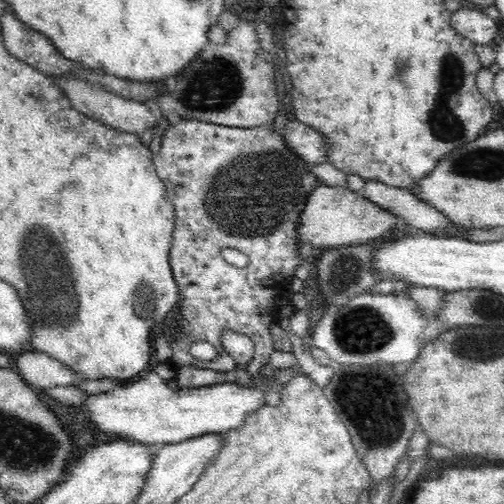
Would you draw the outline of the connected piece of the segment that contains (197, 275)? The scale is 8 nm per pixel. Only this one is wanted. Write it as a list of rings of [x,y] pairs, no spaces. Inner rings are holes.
[[[172,115],[168,116],[167,120],[169,125],[163,131],[161,147],[159,152],[153,155],[153,163],[160,181],[164,183],[168,199],[174,203],[175,210],[175,228],[170,251],[170,262],[176,284],[179,288],[179,299],[175,306],[176,322],[174,322],[170,328],[164,327],[165,337],[169,340],[172,348],[172,357],[169,362],[177,371],[180,370],[180,368],[184,368],[184,366],[190,366],[216,372],[230,372],[230,370],[236,368],[237,364],[234,359],[228,355],[228,352],[224,351],[224,346],[220,340],[222,340],[222,332],[224,332],[224,330],[234,330],[234,332],[238,332],[238,334],[246,334],[246,336],[249,336],[254,342],[255,352],[253,359],[247,365],[247,372],[250,376],[258,378],[261,374],[260,369],[270,360],[270,356],[272,356],[275,351],[270,325],[277,324],[280,321],[278,309],[276,309],[276,302],[282,297],[289,298],[289,296],[282,291],[282,282],[287,282],[288,276],[295,276],[296,268],[304,264],[303,259],[297,258],[300,256],[298,246],[298,222],[300,222],[300,214],[302,214],[302,210],[304,210],[304,206],[306,206],[308,194],[310,194],[312,190],[319,188],[323,182],[310,171],[311,166],[306,164],[306,161],[292,153],[292,149],[290,149],[288,143],[284,141],[284,135],[282,135],[282,132],[278,133],[274,131],[272,129],[272,123],[262,124],[262,126],[252,128],[234,128],[218,124],[209,124],[195,119],[182,119]],[[222,248],[236,248],[236,250],[244,252],[249,258],[249,263],[243,268],[230,265],[222,257]],[[196,340],[206,340],[206,342],[210,342],[217,350],[217,357],[211,361],[198,361],[192,357],[190,344],[196,342]]]

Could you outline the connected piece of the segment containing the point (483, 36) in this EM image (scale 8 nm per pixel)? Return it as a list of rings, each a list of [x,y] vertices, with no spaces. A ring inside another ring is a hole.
[[[462,6],[462,9],[453,12],[451,25],[460,36],[471,40],[475,46],[490,45],[498,40],[498,24],[483,11]]]

